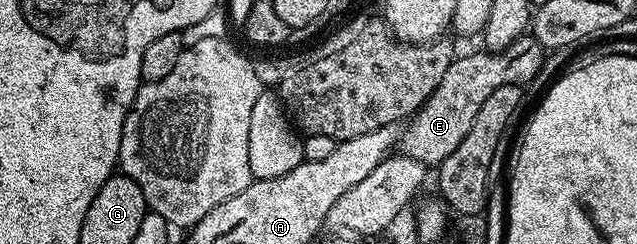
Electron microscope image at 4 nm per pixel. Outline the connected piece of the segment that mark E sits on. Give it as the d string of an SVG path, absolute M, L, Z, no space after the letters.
M534 35L518 37L508 49L499 53L478 52L468 57L456 56L433 95L406 122L407 129L405 125L398 143L402 156L417 159L428 167L438 167L442 161L449 159L449 155L453 155L453 151L457 151L461 139L469 135L469 127L473 127L473 119L477 119L481 103L485 103L485 99L489 99L489 95L502 85L534 82L545 56L543 45Z

